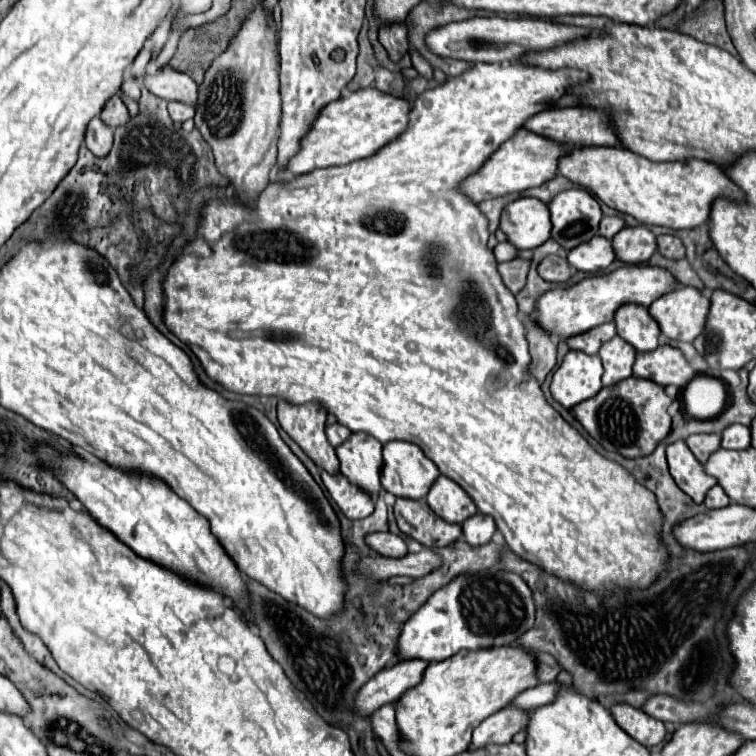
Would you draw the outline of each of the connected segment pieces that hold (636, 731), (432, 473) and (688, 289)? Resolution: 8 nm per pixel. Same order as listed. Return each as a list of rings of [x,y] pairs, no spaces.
[[[628,704],[614,706],[612,716],[614,716],[616,724],[624,732],[628,732],[628,736],[632,736],[636,742],[640,742],[646,748],[656,746],[666,736],[666,728],[662,722],[658,722],[656,718],[652,718],[652,716],[644,714],[642,710],[632,708]]]
[[[388,442],[382,450],[382,486],[398,496],[420,500],[428,494],[434,480],[440,476],[438,468],[426,458],[426,454],[412,442]]]
[[[678,286],[676,290],[658,298],[650,308],[650,316],[658,322],[660,332],[676,342],[694,342],[702,334],[708,318],[710,300],[692,286]]]

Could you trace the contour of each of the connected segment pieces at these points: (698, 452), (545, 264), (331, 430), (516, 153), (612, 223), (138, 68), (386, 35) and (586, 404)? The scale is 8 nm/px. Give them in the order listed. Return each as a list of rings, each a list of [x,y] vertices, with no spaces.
[[[694,434],[694,436],[688,436],[686,444],[696,456],[696,460],[700,464],[706,464],[708,456],[720,448],[720,436],[718,434]]]
[[[546,256],[538,266],[538,274],[548,282],[568,282],[572,276],[572,268],[560,256]]]
[[[330,424],[328,428],[326,428],[326,436],[328,436],[328,442],[332,444],[332,446],[340,446],[348,436],[350,436],[350,430],[348,428],[342,428],[342,424]]]
[[[522,128],[514,138],[510,138],[508,142],[504,142],[498,152],[494,152],[490,156],[490,160],[470,178],[466,178],[462,182],[462,190],[474,200],[474,202],[484,202],[490,198],[498,198],[504,194],[512,194],[512,192],[522,192],[534,186],[542,186],[544,182],[552,180],[556,176],[558,170],[558,160],[564,154],[570,154],[572,148],[558,144],[554,140],[542,138],[540,134],[534,134],[526,128]]]
[[[604,216],[602,222],[600,222],[600,232],[598,234],[612,240],[612,236],[622,230],[622,226],[624,226],[624,220],[620,216]]]
[[[148,38],[144,44],[144,48],[138,53],[133,61],[133,76],[137,79],[141,79],[145,75],[145,69],[149,63],[152,55],[152,40]]]
[[[404,24],[382,26],[378,32],[378,40],[386,48],[392,62],[398,62],[408,50],[408,30]]]
[[[626,378],[614,386],[602,388],[590,400],[584,400],[574,408],[578,422],[586,432],[606,450],[618,452],[626,458],[638,458],[654,452],[658,442],[662,442],[672,426],[668,406],[672,400],[666,396],[664,388],[644,380],[644,378]]]

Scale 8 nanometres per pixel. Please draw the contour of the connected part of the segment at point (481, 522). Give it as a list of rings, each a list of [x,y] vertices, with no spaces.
[[[478,512],[462,524],[462,530],[464,530],[464,538],[470,546],[482,546],[482,544],[488,544],[492,540],[496,526],[494,526],[494,520],[490,516]]]

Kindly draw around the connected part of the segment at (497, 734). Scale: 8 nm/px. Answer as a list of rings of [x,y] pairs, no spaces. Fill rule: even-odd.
[[[504,706],[474,730],[470,750],[482,748],[486,744],[506,744],[512,740],[516,732],[524,730],[526,724],[528,724],[528,710],[516,706]]]

